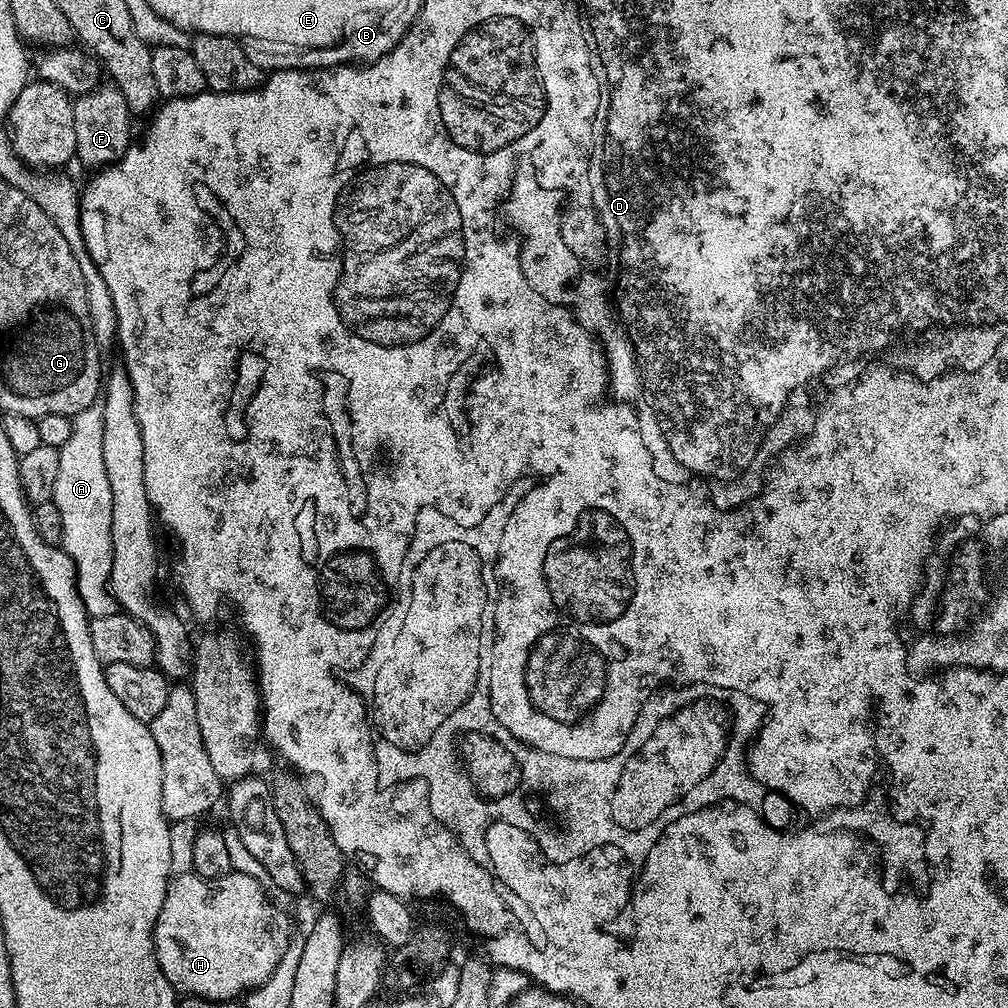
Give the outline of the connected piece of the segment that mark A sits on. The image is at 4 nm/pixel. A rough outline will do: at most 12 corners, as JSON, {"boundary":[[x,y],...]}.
{"boundary":[[103,407],[82,410],[58,458],[60,544],[89,617],[108,589]]}

